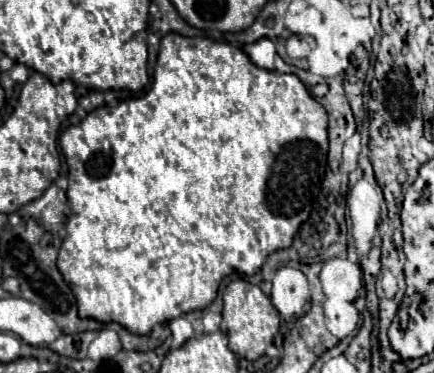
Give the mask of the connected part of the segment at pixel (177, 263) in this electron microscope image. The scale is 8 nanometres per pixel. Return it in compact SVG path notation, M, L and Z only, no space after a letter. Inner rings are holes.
M169 33L161 39L151 89L143 97L125 99L115 107L97 107L79 125L69 127L61 135L59 145L69 165L67 199L71 213L65 227L67 235L59 249L57 267L79 301L79 315L95 317L97 321L117 321L135 335L147 335L157 323L207 307L217 297L221 279L231 275L231 271L253 275L261 269L267 255L291 247L297 229L311 213L313 199L321 189L321 179L327 167L327 111L309 95L297 75L259 69L241 49L227 43Z

